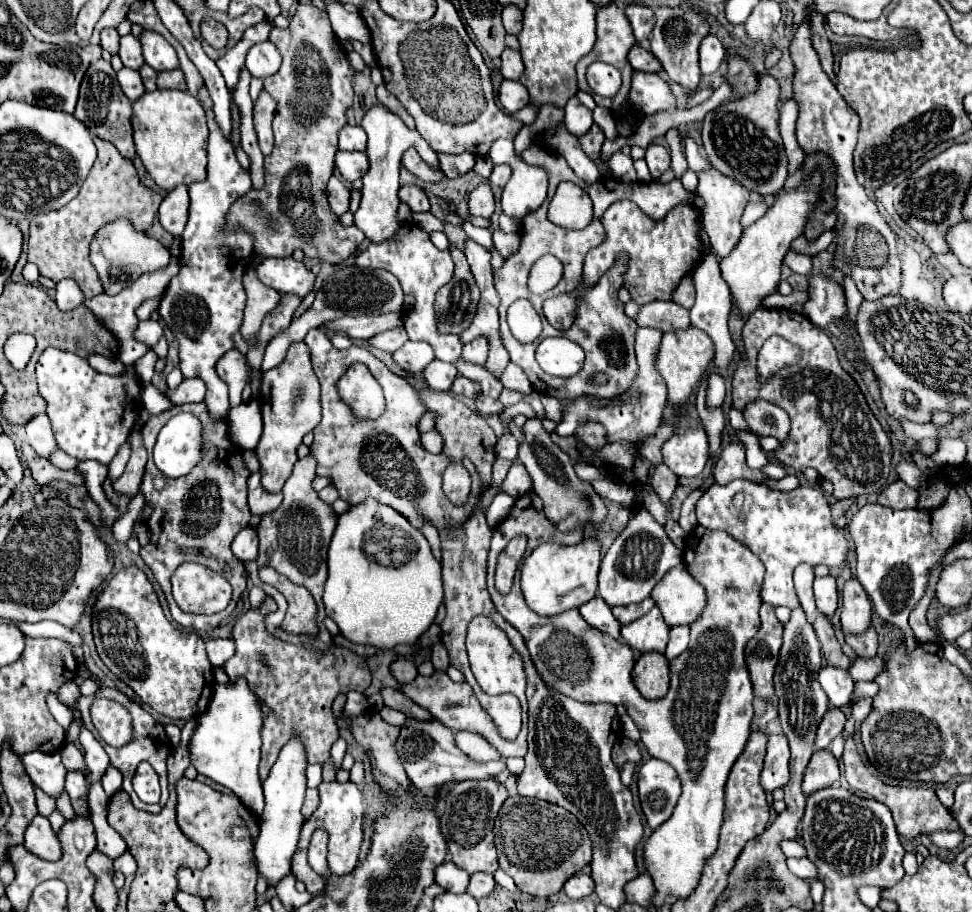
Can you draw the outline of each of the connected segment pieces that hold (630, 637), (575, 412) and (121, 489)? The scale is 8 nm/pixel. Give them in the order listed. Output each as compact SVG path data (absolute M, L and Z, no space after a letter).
M653 608L643 618L631 624L625 624L621 628L621 640L633 650L639 650L641 654L647 654L647 652L663 654L669 640L669 626L665 624L661 610Z
M639 328L637 336L635 336L635 356L637 356L637 376L633 380L633 384L621 394L617 396L619 402L607 404L607 406L595 406L589 396L579 396L575 398L575 402L571 406L563 408L563 416L561 422L557 424L555 432L560 436L569 436L574 433L574 430L587 424L587 422L597 422L601 426L605 426L607 430L607 442L629 442L631 448L639 448L643 446L643 442L651 436L657 434L659 426L661 426L661 416L666 405L668 410L669 403L666 404L667 387L661 376L655 372L653 368L653 354L657 352L657 344L661 340L661 332L653 330L653 328Z
M135 430L129 436L131 442L131 458L125 466L125 472L117 482L113 482L113 488L119 494L135 496L141 486L141 478L143 478L143 470L145 470L145 462L147 462L147 452L143 448L143 438L141 438L141 430Z

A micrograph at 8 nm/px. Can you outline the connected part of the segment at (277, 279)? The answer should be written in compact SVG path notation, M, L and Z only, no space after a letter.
M293 256L285 258L265 258L257 266L257 278L277 292L297 292L301 298L313 289L316 276L305 268L303 262Z

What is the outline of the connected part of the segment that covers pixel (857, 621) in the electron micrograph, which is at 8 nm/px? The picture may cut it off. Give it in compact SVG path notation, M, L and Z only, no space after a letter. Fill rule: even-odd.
M851 576L843 586L843 610L841 610L841 626L845 632L859 634L867 630L871 624L871 600L863 590L861 582Z

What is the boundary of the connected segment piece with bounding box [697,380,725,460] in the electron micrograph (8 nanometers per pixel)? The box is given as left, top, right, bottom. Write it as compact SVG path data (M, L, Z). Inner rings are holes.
M703 380L701 386L697 388L697 414L699 414L705 430L709 430L711 460L715 460L715 456L719 452L719 444L721 444L721 430L725 426L725 418L723 418L721 408L717 408L713 412L705 408L705 390L707 390L707 380Z

